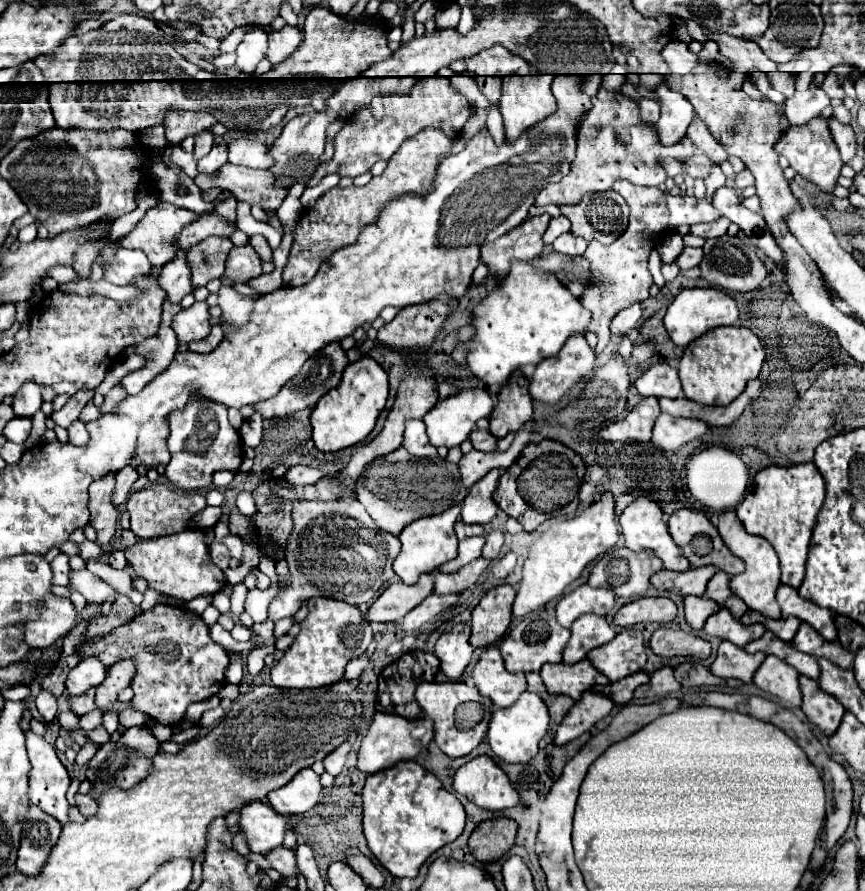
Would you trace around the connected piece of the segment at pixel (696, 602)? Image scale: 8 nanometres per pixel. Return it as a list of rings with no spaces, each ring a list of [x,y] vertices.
[[[685,596],[685,618],[693,630],[703,628],[705,620],[717,610],[719,610],[719,604],[715,604],[707,596]]]

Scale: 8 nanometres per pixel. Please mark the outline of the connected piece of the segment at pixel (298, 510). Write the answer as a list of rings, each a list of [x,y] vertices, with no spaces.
[[[351,498],[335,502],[295,502],[293,504],[293,534],[287,542],[285,560],[289,566],[313,566],[313,582],[298,568],[289,568],[291,584],[279,588],[277,598],[269,604],[269,618],[279,620],[293,616],[303,600],[331,596],[349,604],[371,604],[381,588],[395,580],[391,570],[393,558],[399,554],[401,544],[397,536],[379,532],[367,510]]]

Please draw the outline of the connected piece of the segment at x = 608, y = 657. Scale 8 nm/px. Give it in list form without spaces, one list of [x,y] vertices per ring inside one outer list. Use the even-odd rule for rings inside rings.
[[[633,628],[621,630],[611,642],[593,648],[587,660],[591,660],[591,664],[611,682],[639,672],[647,662],[643,634]]]

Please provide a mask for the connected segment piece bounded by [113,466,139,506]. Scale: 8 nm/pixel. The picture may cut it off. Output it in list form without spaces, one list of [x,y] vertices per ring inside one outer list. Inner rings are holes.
[[[125,466],[117,472],[117,486],[115,486],[115,496],[113,496],[113,504],[119,506],[127,500],[127,494],[129,494],[129,488],[133,486],[133,482],[137,480],[137,470],[133,466]]]

